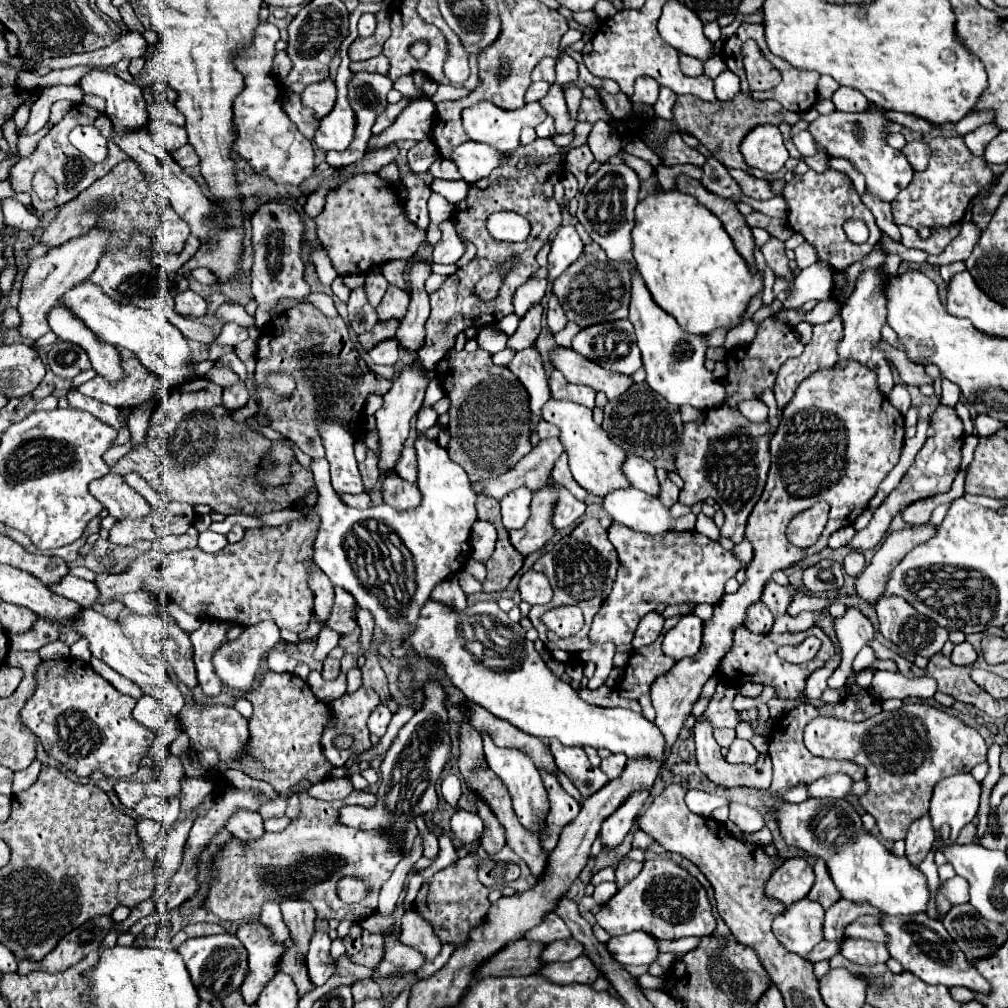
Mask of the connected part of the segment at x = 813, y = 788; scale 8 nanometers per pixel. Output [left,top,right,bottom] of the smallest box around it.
[808,774,852,798]

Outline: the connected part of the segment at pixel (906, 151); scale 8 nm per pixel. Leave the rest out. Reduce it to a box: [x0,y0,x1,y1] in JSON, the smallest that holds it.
[902,142,930,170]

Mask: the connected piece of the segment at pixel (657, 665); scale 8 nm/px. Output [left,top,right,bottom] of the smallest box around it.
[618,636,676,722]

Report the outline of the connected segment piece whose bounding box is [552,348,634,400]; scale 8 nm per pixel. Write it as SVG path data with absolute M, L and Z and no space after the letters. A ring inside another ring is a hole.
M558 348L552 352L552 364L574 384L584 384L594 390L602 390L608 400L618 398L624 394L634 380L626 374L606 370L598 364L592 364L592 360L586 360L572 348Z

